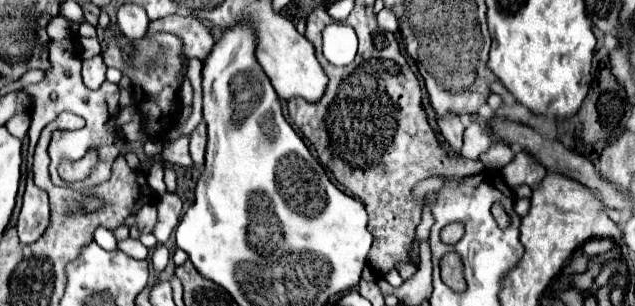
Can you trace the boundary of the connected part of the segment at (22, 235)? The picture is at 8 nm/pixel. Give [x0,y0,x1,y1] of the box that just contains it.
[19,169,49,245]

